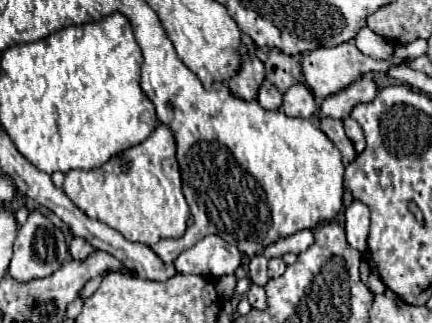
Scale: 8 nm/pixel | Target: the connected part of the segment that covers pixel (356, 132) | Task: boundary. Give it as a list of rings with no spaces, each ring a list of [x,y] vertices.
[[[345,118],[343,124],[345,124],[345,134],[347,134],[347,138],[353,142],[355,150],[361,152],[361,150],[365,148],[365,136],[363,136],[361,126],[359,126],[353,118]]]

